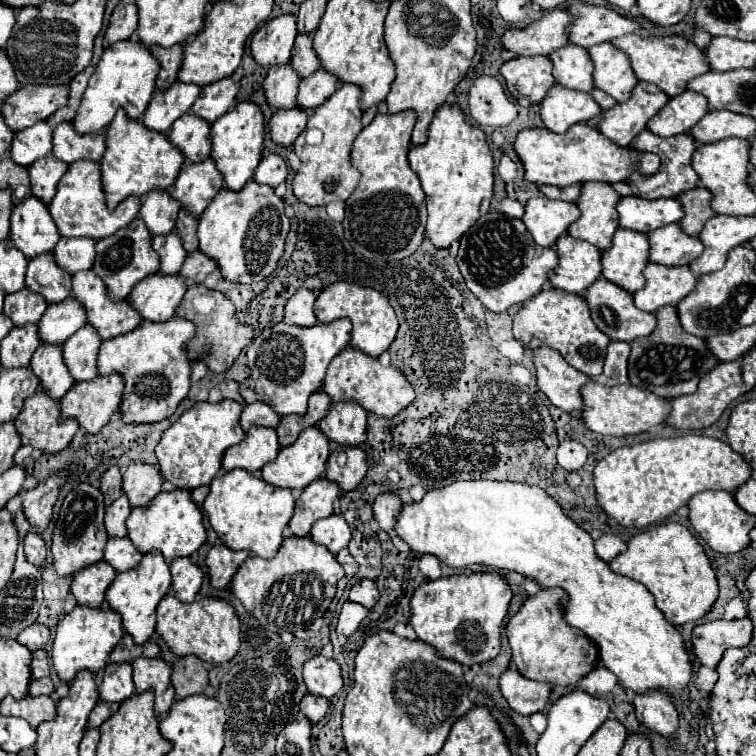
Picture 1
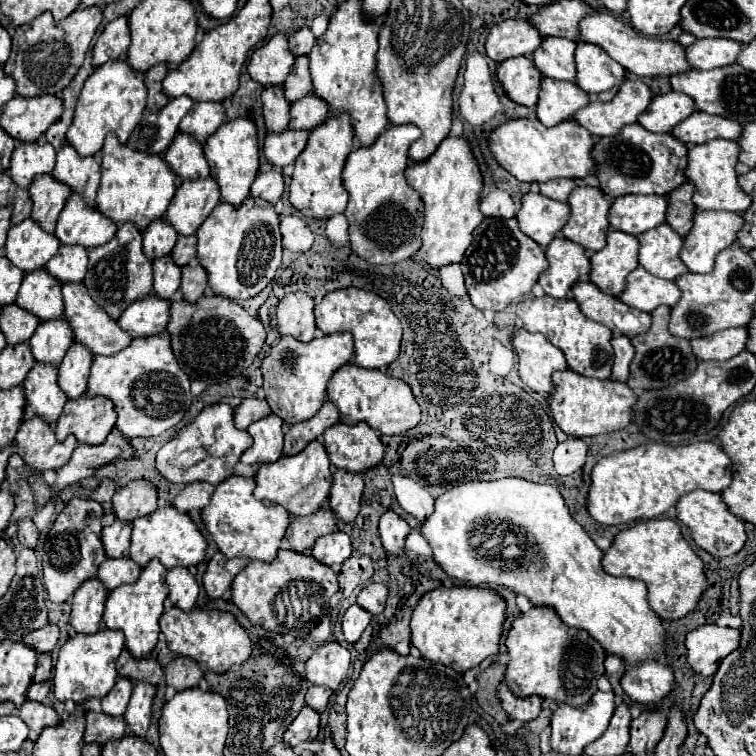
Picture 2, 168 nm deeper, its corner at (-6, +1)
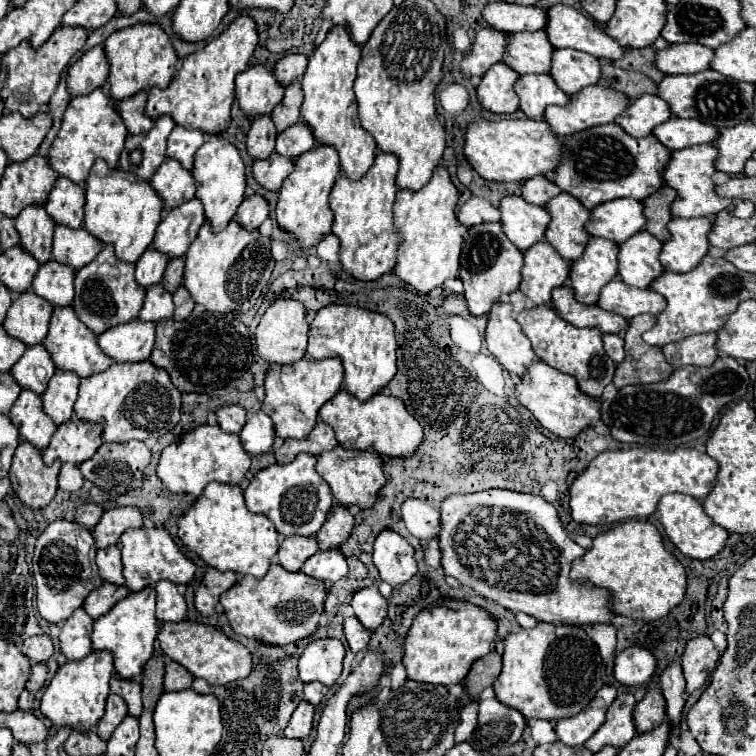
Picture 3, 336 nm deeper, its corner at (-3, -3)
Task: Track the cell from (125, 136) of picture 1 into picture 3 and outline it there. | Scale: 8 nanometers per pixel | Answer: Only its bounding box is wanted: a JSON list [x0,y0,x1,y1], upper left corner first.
[84,160,164,264]

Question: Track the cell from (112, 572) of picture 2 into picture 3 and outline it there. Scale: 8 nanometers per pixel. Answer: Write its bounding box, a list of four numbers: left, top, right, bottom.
[82,582,128,620]

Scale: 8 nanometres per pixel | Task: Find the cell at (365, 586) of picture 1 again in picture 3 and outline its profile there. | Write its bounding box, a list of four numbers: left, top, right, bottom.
[350,586,388,630]

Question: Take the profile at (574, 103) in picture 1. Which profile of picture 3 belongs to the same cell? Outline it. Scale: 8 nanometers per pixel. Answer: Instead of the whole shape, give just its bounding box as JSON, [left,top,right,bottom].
[514,74,568,120]

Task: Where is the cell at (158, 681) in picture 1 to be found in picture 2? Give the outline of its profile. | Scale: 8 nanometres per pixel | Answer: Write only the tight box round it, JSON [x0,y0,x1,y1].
[123,684,155,736]

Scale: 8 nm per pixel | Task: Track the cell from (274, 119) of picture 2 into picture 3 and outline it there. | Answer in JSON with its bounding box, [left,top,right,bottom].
[246,116,276,160]

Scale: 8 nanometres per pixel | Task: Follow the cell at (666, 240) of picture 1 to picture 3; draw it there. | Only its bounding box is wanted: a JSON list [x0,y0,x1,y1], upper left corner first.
[618,230,664,288]

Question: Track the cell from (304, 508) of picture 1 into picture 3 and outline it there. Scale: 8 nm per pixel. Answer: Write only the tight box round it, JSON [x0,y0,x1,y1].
[278,536,318,570]

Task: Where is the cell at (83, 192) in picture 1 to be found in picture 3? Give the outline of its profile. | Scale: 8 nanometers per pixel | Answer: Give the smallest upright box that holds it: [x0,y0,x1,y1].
[52,226,102,270]

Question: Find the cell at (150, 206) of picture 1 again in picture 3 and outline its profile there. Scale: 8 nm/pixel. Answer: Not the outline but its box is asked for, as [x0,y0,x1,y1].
[136,248,168,288]

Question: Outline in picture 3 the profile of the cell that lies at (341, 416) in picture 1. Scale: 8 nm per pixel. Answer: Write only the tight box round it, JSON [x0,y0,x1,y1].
[316,446,386,510]

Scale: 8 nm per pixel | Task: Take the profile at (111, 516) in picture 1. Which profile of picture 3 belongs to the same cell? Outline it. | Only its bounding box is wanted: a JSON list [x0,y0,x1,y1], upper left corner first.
[96,546,124,586]

